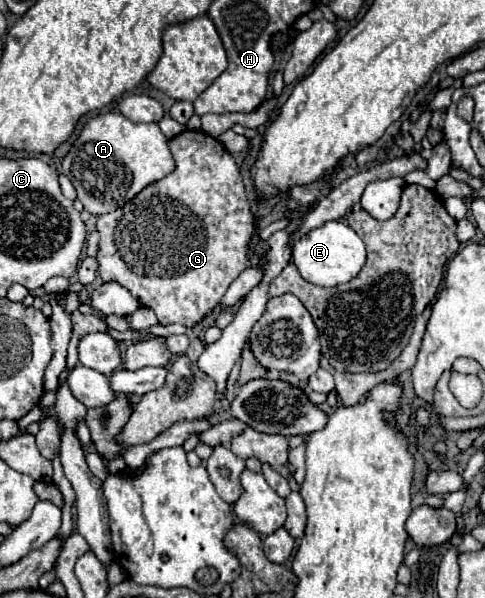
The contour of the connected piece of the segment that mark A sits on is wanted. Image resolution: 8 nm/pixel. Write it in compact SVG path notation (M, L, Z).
M101 113L91 117L81 135L63 157L63 173L77 189L77 199L91 215L105 215L131 201L149 183L173 171L173 155L157 123L133 123L121 113Z

